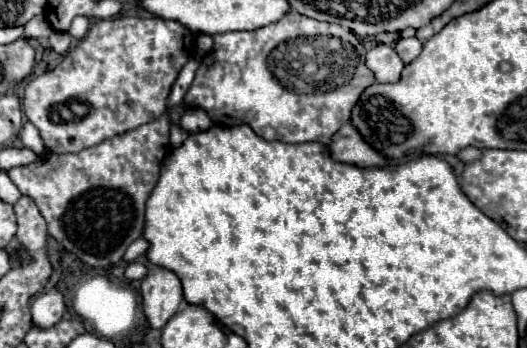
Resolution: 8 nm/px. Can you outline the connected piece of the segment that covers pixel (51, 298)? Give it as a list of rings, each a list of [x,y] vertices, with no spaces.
[[[46,292],[34,298],[32,302],[32,322],[34,326],[48,330],[50,326],[56,326],[62,320],[66,306],[60,292]]]

